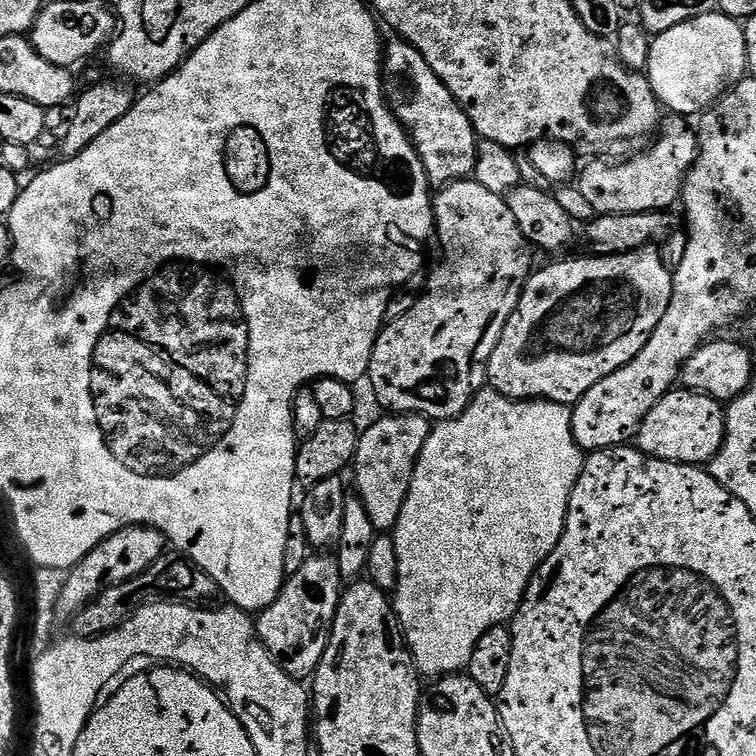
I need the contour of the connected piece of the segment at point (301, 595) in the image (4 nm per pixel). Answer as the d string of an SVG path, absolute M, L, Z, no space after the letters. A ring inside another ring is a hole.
M312 554L297 573L285 579L278 598L255 617L258 638L286 674L301 682L316 675L316 667L330 642L341 595L342 581L335 555Z

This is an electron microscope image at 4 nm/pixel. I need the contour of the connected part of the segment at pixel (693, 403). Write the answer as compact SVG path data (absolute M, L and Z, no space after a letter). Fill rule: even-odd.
M687 390L670 391L657 402L654 410L650 410L650 414L646 414L636 435L635 447L659 460L669 460L675 464L707 465L716 457L724 441L725 415L725 405L706 394Z

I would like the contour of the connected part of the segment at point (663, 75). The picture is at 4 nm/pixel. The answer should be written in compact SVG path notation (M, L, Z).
M719 10L659 33L651 41L646 69L661 105L669 113L685 118L707 112L728 89L745 79L747 72L748 51L741 21L726 18Z

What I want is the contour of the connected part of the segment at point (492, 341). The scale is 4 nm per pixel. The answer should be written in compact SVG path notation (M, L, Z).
M474 178L443 185L435 193L432 201L432 210L436 213L434 236L437 241L440 239L440 261L433 266L432 272L429 271L427 273L428 285L424 287L424 291L421 292L416 305L410 310L406 310L406 314L402 314L402 318L388 320L384 327L380 329L380 336L376 340L376 345L370 358L366 380L367 383L372 383L372 392L376 395L377 402L389 413L427 416L429 421L439 422L442 420L455 420L456 417L463 414L466 406L470 406L473 398L479 392L483 392L488 384L490 354L494 354L494 346L498 346L498 338L502 338L502 330L506 326L510 314L514 314L514 310L520 301L520 296L524 292L528 277L534 271L534 263L532 264L534 252L528 243L528 239L522 234L522 230L518 230L518 222L514 222L514 214L510 214L510 206L507 199L501 193L486 190L486 186L482 186Z

